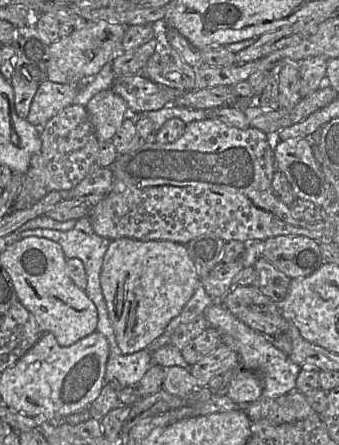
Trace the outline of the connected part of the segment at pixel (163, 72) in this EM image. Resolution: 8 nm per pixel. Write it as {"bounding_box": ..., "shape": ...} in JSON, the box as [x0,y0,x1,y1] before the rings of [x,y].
{"bounding_box":[136,20,196,91],"shape":[[[164,20],[156,21],[152,26],[154,30],[154,38],[156,38],[158,44],[155,53],[142,69],[142,74],[136,75],[143,75],[157,84],[176,89],[178,91],[196,90],[194,89],[196,77],[195,71],[182,59],[179,53],[168,44],[165,35],[166,26]]]}

